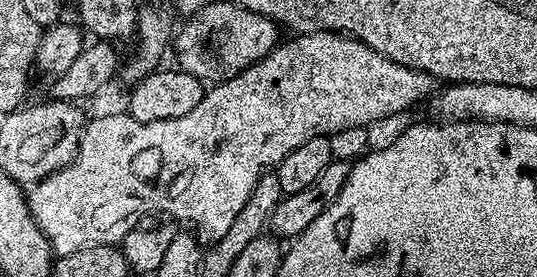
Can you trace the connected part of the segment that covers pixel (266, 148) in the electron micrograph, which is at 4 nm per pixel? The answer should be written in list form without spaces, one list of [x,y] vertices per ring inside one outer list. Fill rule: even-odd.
[[[318,30],[312,34],[295,34],[291,39],[280,41],[275,49],[259,62],[254,62],[251,66],[246,66],[240,74],[235,74],[227,78],[224,82],[212,85],[204,93],[201,104],[193,108],[193,112],[185,112],[177,120],[155,120],[153,122],[142,122],[133,117],[130,112],[123,114],[103,114],[100,118],[95,118],[86,123],[79,137],[79,147],[75,153],[75,159],[65,168],[53,172],[48,178],[43,178],[40,182],[34,183],[26,195],[27,207],[31,210],[31,218],[39,226],[39,230],[47,237],[47,243],[51,245],[52,251],[56,255],[75,253],[85,249],[87,246],[107,245],[114,246],[122,243],[124,236],[130,230],[135,229],[144,221],[146,214],[168,214],[176,223],[188,222],[200,243],[210,244],[221,240],[225,232],[229,232],[233,220],[237,220],[237,212],[245,208],[245,200],[257,188],[263,175],[272,168],[277,168],[293,148],[301,148],[310,138],[326,138],[345,128],[357,128],[358,126],[370,127],[371,122],[379,122],[382,118],[391,118],[394,114],[403,114],[410,106],[415,106],[418,102],[426,103],[428,99],[436,93],[437,79],[431,74],[426,74],[420,70],[414,70],[408,66],[397,64],[369,48],[364,42],[358,42],[353,37],[345,34],[335,34],[331,30]]]

